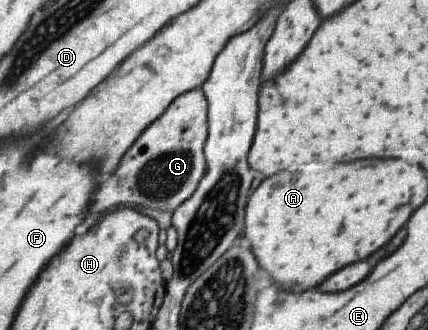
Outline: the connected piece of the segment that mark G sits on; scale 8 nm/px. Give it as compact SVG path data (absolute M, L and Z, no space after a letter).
M191 90L175 98L119 160L117 170L95 188L87 214L99 214L115 204L133 204L162 211L175 210L194 193L203 176L203 145L207 138L206 98L201 90Z

